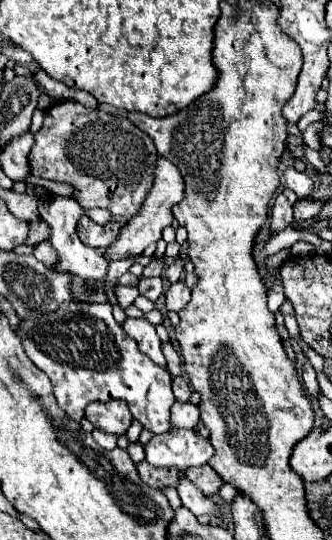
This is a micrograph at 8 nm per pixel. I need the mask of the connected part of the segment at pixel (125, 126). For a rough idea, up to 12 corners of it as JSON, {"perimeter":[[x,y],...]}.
{"perimeter":[[77,101],[45,111],[31,173],[71,183],[105,247],[153,185],[153,139]]}

